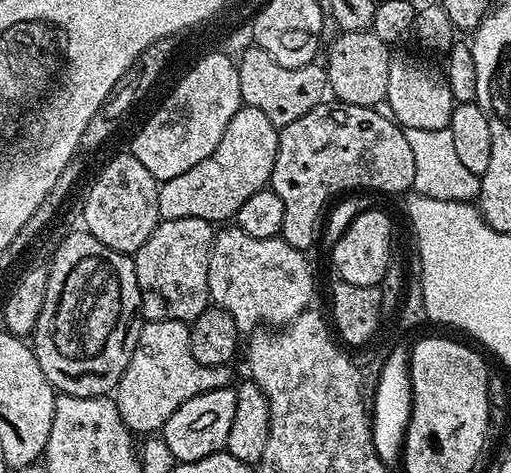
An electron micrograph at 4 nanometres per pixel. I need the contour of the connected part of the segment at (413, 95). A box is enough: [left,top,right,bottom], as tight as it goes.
[385,53,456,130]

